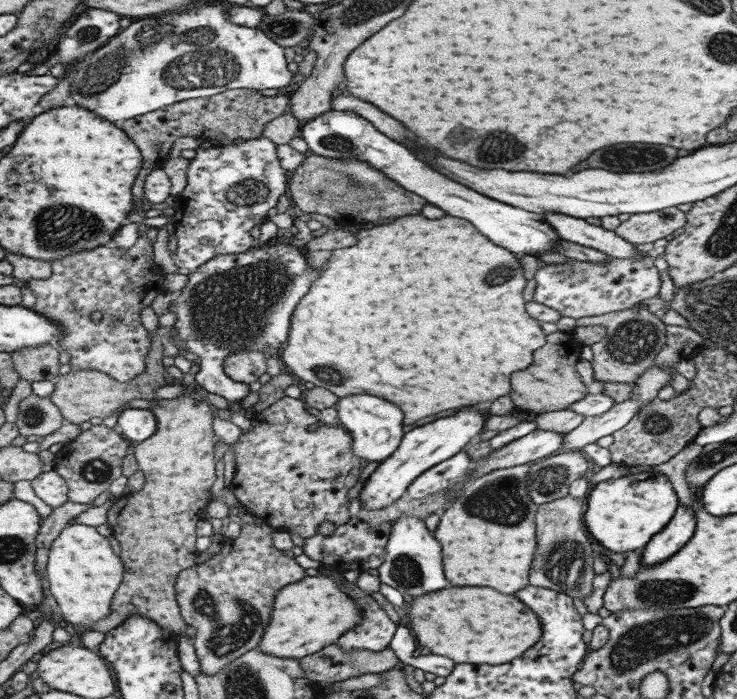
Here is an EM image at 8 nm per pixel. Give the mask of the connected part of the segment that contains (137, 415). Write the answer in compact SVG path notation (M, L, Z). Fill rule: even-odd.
M128 408L117 417L115 429L136 444L155 432L155 417L149 409Z

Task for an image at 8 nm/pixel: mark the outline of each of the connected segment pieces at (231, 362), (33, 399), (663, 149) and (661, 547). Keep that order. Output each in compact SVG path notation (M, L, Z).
M237 350L223 358L223 372L230 380L248 386L265 372L265 360L259 350Z
M31 393L20 400L17 407L15 426L21 436L45 436L55 432L65 420L49 396L39 398Z
M613 144L595 150L589 158L575 164L571 172L603 168L609 172L651 172L661 170L675 158L675 148L659 144Z
M678 505L671 520L642 547L640 566L653 566L673 556L691 538L694 526L691 506Z

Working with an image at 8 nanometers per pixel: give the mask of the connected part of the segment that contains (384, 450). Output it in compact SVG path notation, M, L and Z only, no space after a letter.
M351 394L337 398L336 413L339 419L339 426L345 429L351 436L351 452L357 458L363 458L367 464L379 464L399 444L403 436L403 423L401 410L393 404L365 396L365 394Z

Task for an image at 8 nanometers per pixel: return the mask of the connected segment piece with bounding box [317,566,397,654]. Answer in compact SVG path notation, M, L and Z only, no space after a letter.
M319 566L318 572L325 576L339 578L338 586L346 596L349 596L360 611L360 622L349 632L339 636L335 644L343 653L352 654L358 651L382 652L388 649L390 640L395 633L397 624L387 618L377 602L357 588L355 583L349 583L342 573L331 571Z

